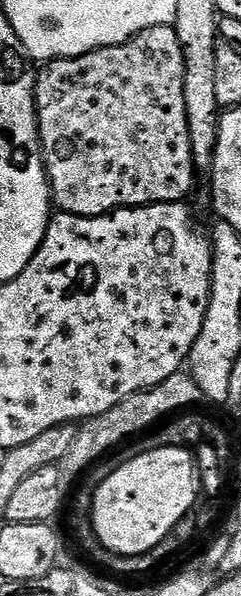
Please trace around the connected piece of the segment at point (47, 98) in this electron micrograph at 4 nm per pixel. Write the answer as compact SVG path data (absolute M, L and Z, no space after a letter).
M158 25L157 27L149 27L145 31L141 31L135 37L130 37L125 43L120 45L110 45L104 49L94 49L92 53L86 53L80 57L63 57L60 61L48 61L38 70L37 80L35 83L35 107L39 114L39 141L43 144L43 162L47 165L47 179L51 182L51 195L54 204L58 206L62 212L72 213L78 217L101 217L105 213L113 213L117 209L130 209L141 205L169 205L172 203L182 202L183 197L187 197L191 193L191 188L195 185L195 176L197 170L195 168L195 160L191 154L189 147L189 123L187 122L187 112L185 111L185 55L181 47L181 39L177 39L177 31L174 27L166 25Z

